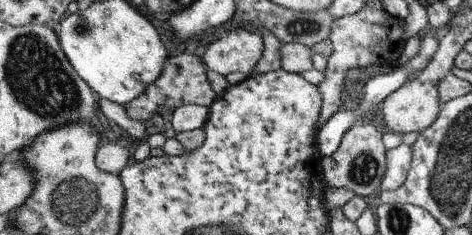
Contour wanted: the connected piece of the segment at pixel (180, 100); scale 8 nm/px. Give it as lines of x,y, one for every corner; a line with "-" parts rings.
191,52
167,56
159,78
156,78
155,82
152,82
137,98
124,104
124,115
137,123
145,122
148,118
163,122
167,115
180,106
199,105
209,108
219,96
210,85
206,72
207,66
202,57

